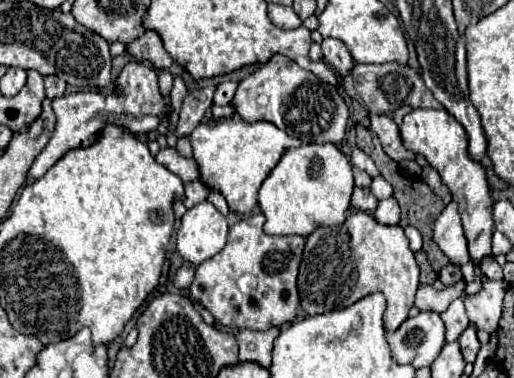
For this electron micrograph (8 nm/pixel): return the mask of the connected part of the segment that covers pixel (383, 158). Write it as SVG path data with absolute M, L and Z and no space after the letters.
M356 126L356 146L358 146L360 150L364 150L364 152L370 154L370 158L372 158L374 164L378 166L380 174L394 186L394 198L398 200L398 204L400 204L400 208L402 208L400 226L410 224L410 226L416 226L416 228L420 230L420 234L422 234L422 238L424 238L424 252L426 252L426 256L428 256L428 262L430 262L430 266L432 266L436 272L440 272L450 260L448 260L448 256L438 248L438 244L432 240L432 226L434 226L436 218L440 216L440 212L444 210L444 202L442 202L420 178L404 176L404 172L400 172L400 168L396 166L396 162L386 156L386 152L384 152L382 146L380 146L378 136L376 136L372 130L368 130L368 128L364 128L364 126Z

